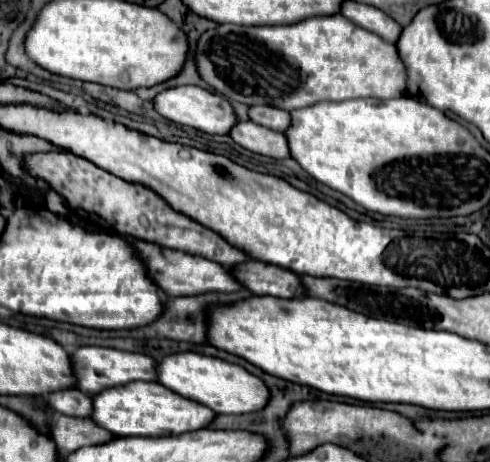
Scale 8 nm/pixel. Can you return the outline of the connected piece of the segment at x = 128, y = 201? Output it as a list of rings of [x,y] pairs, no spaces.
[[[52,151],[52,153],[30,153],[22,161],[24,161],[24,171],[30,177],[48,183],[50,189],[54,189],[58,195],[64,197],[66,205],[80,219],[88,217],[96,225],[104,225],[104,229],[112,229],[114,233],[128,233],[144,241],[156,241],[156,245],[168,245],[170,249],[180,249],[184,253],[216,261],[226,269],[248,259],[244,251],[232,247],[218,233],[174,211],[162,197],[158,197],[148,187],[122,181],[86,159],[80,159],[72,153]]]

